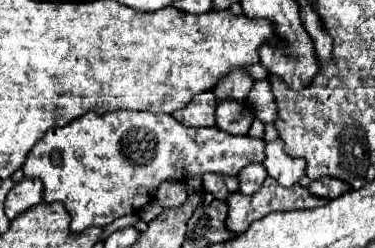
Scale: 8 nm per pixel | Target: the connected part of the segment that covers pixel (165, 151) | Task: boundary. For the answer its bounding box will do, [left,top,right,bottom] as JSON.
[22,110,266,232]

